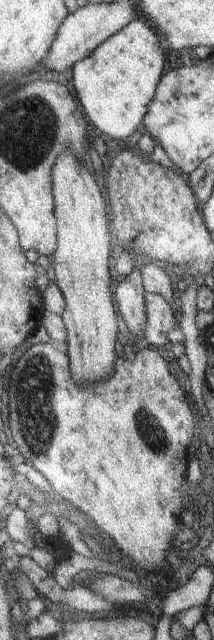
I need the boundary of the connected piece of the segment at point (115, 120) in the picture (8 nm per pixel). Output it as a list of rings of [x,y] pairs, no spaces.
[[[139,16],[119,33],[111,35],[91,56],[77,63],[72,71],[76,95],[90,122],[116,138],[137,136],[137,128],[148,115],[157,86],[163,78],[165,50],[157,32]]]

